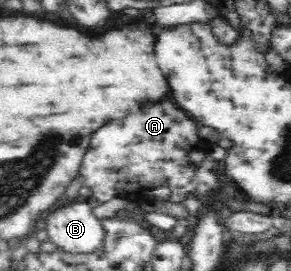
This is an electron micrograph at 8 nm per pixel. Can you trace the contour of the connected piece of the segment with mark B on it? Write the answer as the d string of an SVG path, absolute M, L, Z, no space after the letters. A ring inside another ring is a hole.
M71 202L50 210L40 225L41 236L71 253L88 253L104 239L100 220L85 202Z

